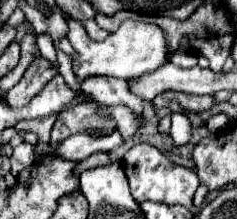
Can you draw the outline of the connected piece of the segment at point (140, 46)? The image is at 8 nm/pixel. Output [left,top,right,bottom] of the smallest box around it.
[67,19,168,80]

